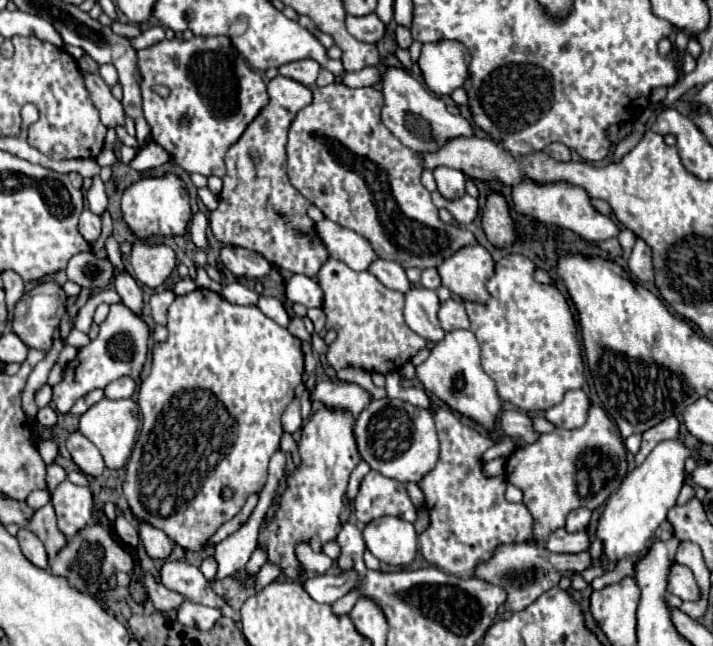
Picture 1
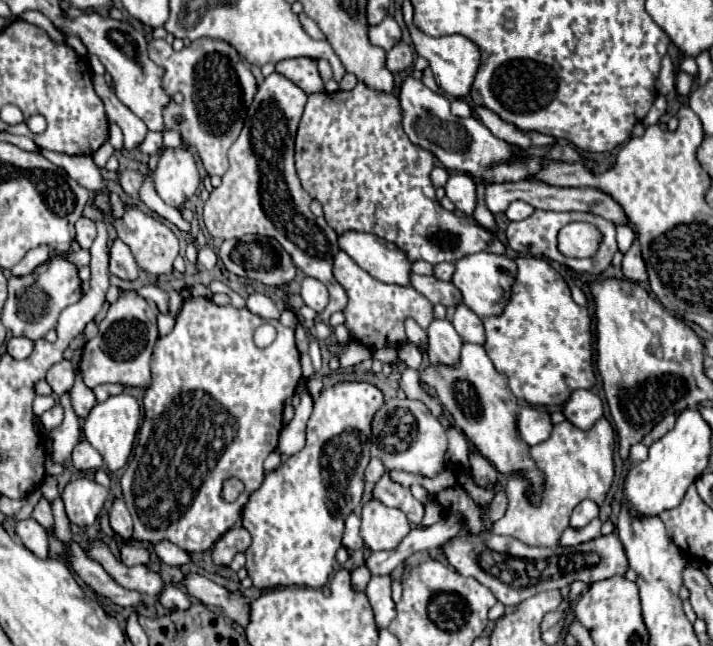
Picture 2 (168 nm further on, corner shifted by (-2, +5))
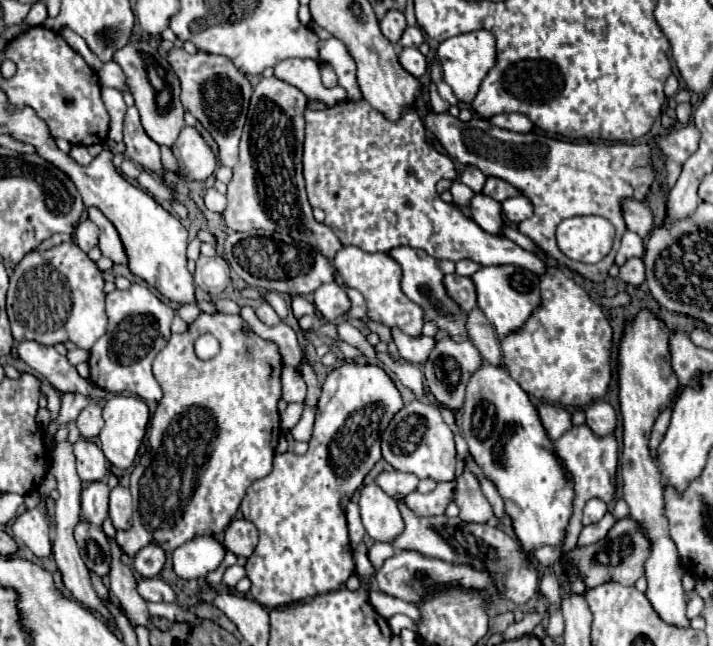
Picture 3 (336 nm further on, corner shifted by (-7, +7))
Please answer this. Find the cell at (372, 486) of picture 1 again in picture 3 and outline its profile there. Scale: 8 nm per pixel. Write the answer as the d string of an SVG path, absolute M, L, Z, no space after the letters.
M442 481L436 485L434 491L426 495L418 491L406 495L406 501L416 515L428 517L428 515L444 515L448 503L454 501L454 497L456 497L456 481Z

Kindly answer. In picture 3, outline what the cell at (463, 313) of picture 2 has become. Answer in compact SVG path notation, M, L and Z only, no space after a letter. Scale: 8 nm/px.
M476 307L468 315L468 333L472 337L472 343L478 347L480 355L484 361L490 365L502 367L502 349L500 349L500 339L496 337L496 331L492 329L490 321L484 317L484 313Z

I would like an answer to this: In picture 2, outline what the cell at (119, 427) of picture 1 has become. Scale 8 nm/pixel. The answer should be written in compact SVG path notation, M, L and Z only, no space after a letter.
M121 393L121 395L109 397L103 403L97 403L91 409L91 413L87 415L85 425L83 425L83 435L101 453L107 469L117 471L117 469L125 467L125 463L131 455L133 441L135 441L135 435L139 431L139 425L141 425L141 407L139 407L139 403L135 401L135 397L131 397L127 393Z

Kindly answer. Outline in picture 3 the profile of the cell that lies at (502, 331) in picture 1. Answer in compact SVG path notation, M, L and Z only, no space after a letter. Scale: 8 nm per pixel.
M556 267L540 277L540 293L542 303L524 329L502 339L504 367L528 395L564 407L586 407L604 397L612 381L612 327L602 307Z

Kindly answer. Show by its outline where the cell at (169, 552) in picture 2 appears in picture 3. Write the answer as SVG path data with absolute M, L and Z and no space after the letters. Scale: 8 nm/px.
M196 535L174 551L174 571L182 579L200 579L218 569L224 559L224 545L214 535Z

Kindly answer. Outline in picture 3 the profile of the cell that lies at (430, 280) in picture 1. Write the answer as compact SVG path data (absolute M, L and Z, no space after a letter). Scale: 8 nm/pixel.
M464 259L464 261L458 261L456 263L456 273L458 275L474 275L482 265L480 263L474 263L470 259Z

